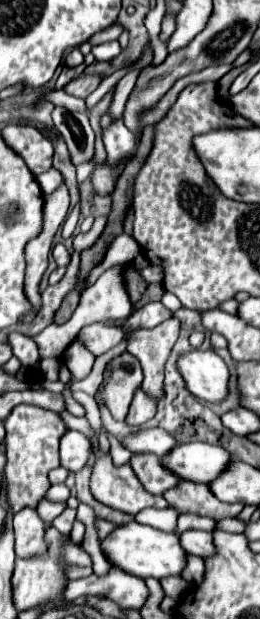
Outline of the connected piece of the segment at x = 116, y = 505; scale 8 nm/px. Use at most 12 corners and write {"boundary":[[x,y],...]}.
{"boundary":[[98,438],[90,476],[92,496],[114,510],[136,516],[166,508],[162,496],[142,488],[130,464],[114,466]]}

